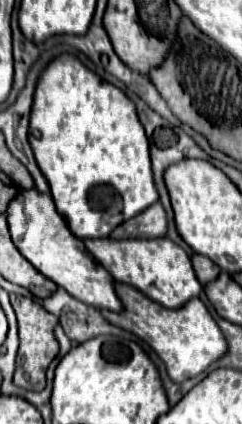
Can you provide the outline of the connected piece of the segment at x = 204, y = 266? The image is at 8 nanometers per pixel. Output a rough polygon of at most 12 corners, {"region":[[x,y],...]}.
{"region":[[195,254],[193,268],[203,286],[219,276],[207,256]]}

